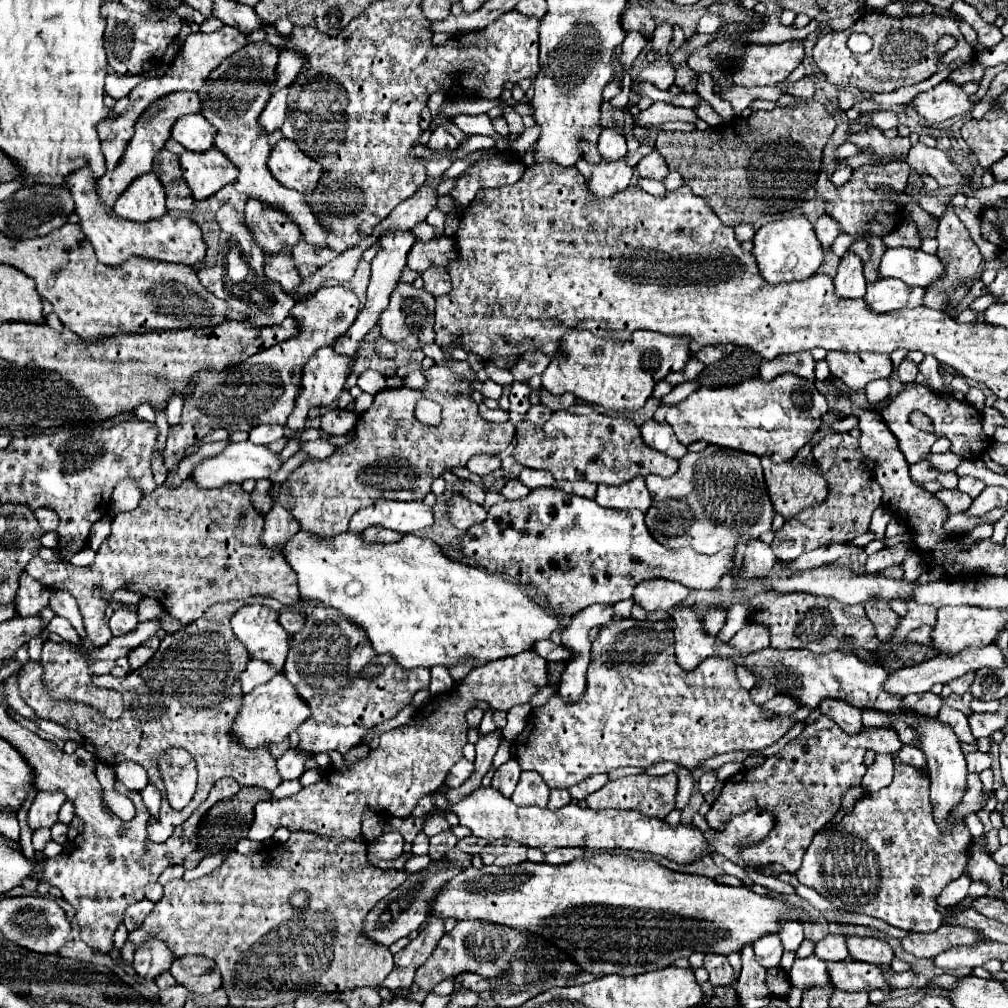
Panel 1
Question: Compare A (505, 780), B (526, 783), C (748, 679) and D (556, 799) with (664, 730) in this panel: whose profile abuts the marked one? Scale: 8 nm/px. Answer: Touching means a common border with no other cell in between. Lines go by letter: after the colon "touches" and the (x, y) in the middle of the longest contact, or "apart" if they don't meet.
A: touches (518, 763)
B: touches (539, 775)
C: touches (738, 681)
D: touches (559, 788)

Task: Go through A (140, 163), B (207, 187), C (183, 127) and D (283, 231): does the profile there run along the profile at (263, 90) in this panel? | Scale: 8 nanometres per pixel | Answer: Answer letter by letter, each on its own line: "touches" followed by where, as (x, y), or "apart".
A: touches (200, 101)
B: touches (230, 160)
C: touches (213, 125)
D: touches (279, 211)

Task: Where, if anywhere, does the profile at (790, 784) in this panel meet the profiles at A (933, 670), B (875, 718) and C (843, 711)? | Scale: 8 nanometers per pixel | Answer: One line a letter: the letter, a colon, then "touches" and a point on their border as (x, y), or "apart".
A: apart
B: touches (879, 727)
C: touches (840, 727)

